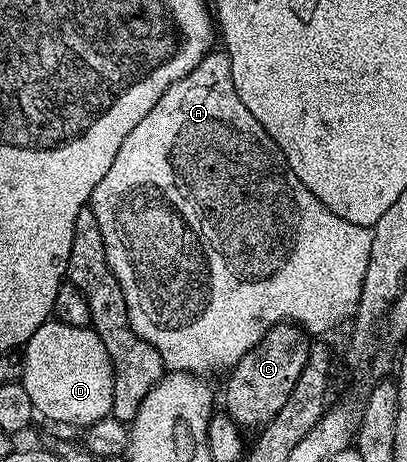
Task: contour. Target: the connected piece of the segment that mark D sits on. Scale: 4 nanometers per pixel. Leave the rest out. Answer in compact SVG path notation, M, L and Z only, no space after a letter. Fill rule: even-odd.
M52 318L43 323L24 345L21 357L20 383L29 395L33 411L58 424L89 428L107 419L113 408L113 364L106 346L98 334L89 327L67 326Z

